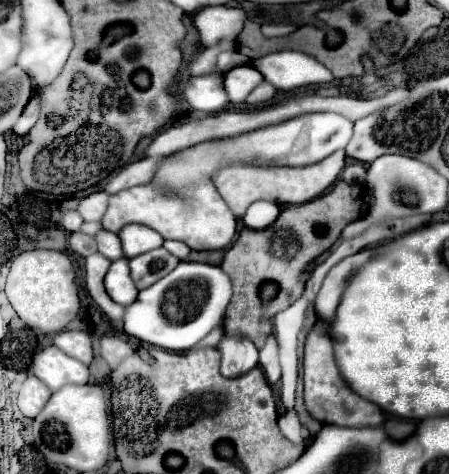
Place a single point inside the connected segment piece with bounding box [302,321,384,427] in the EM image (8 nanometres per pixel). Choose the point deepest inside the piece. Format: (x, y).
(328, 398)

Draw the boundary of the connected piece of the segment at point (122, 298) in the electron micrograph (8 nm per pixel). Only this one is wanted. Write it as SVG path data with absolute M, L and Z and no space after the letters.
M120 259L120 261L112 263L110 271L106 273L104 285L106 285L106 291L112 297L112 301L116 301L120 305L130 305L138 297L138 289L130 277L128 259Z

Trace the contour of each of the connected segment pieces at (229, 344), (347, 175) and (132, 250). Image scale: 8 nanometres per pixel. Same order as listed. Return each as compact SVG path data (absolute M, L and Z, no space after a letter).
M224 335L218 343L218 351L222 353L224 377L240 377L258 365L258 349L246 337Z
M360 163L348 165L348 167L342 171L342 179L344 179L346 183L364 183L364 179L366 179L366 169L364 169L364 165L360 165Z
M126 225L118 233L118 237L122 241L122 249L128 259L148 253L156 247L162 247L162 243L164 243L160 233L156 233L154 229L148 229L146 225Z

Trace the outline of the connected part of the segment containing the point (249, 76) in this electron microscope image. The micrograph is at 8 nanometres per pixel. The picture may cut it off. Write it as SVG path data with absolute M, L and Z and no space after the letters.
M252 65L234 67L224 75L224 87L232 103L244 103L250 91L260 85L260 81L264 81L264 77Z

